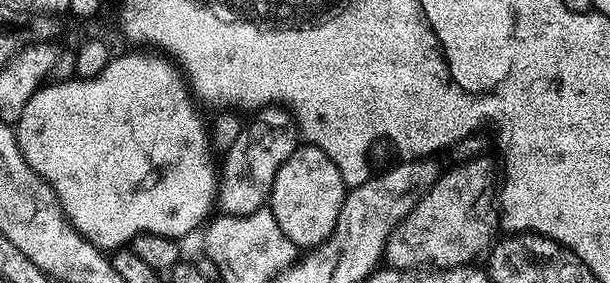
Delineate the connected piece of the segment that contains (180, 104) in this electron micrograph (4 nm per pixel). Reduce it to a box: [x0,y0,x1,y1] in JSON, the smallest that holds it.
[17,54,221,249]

